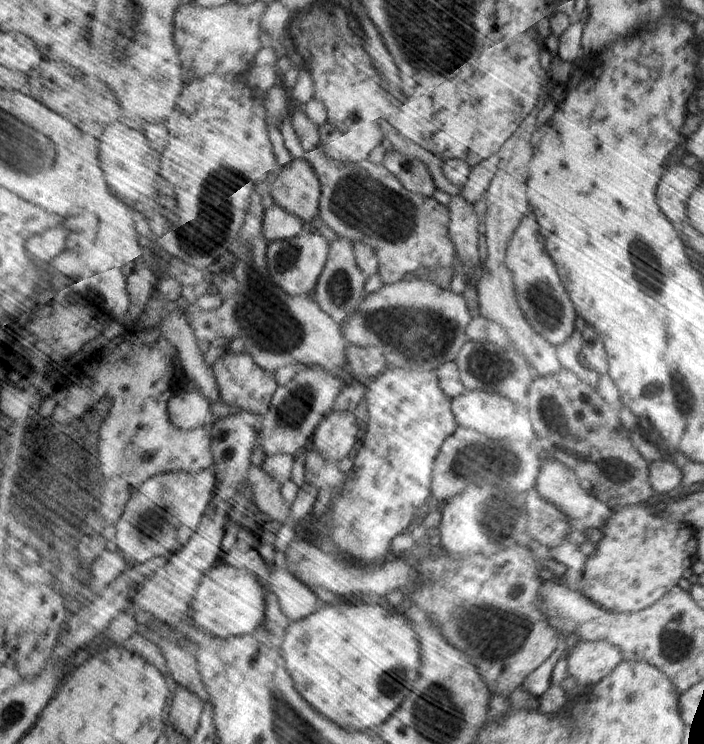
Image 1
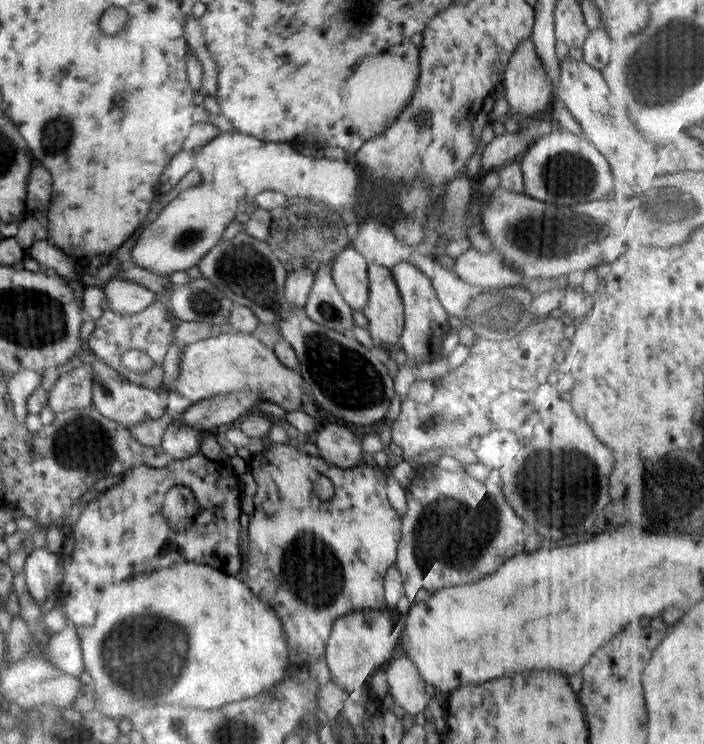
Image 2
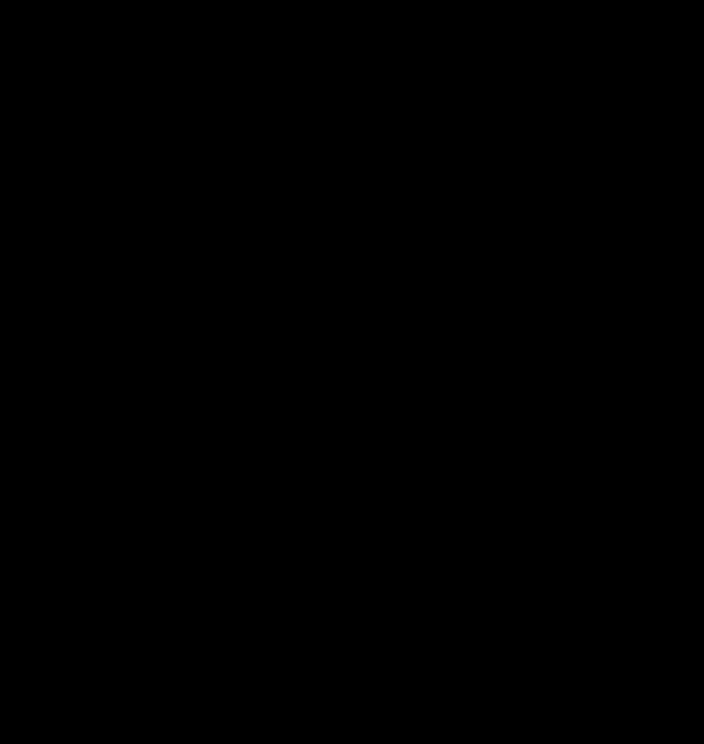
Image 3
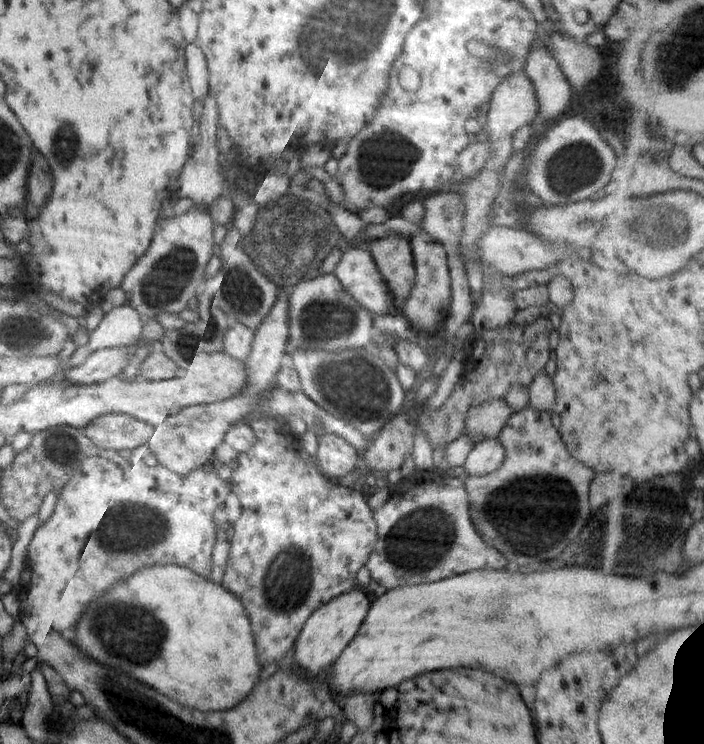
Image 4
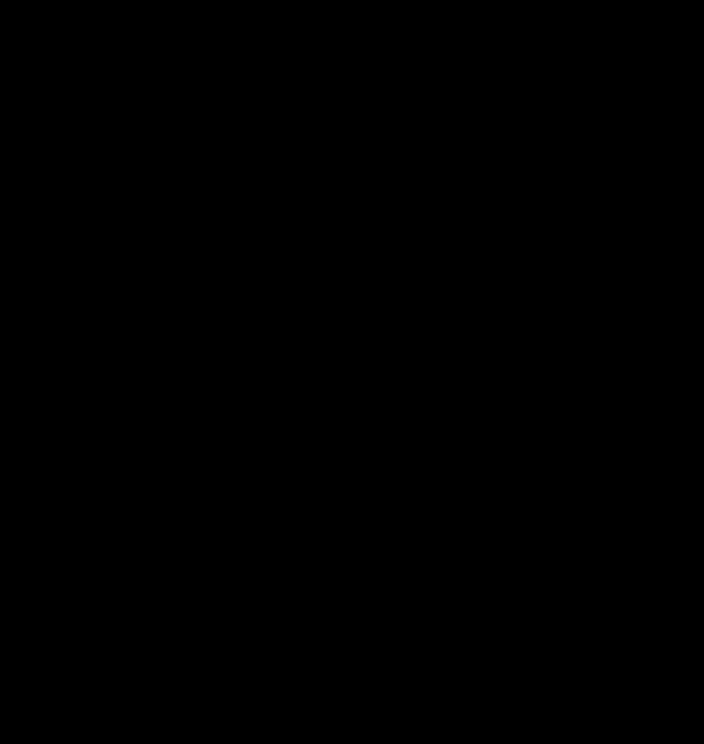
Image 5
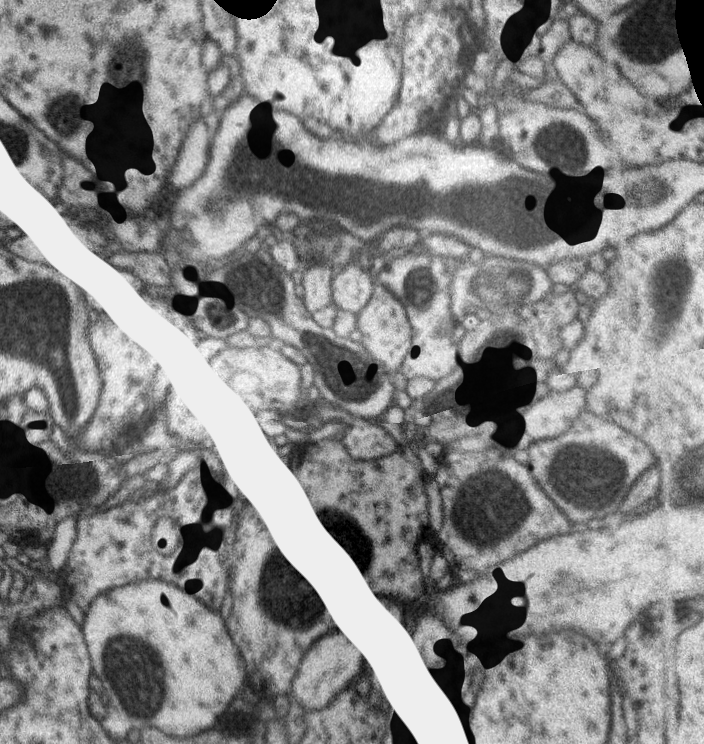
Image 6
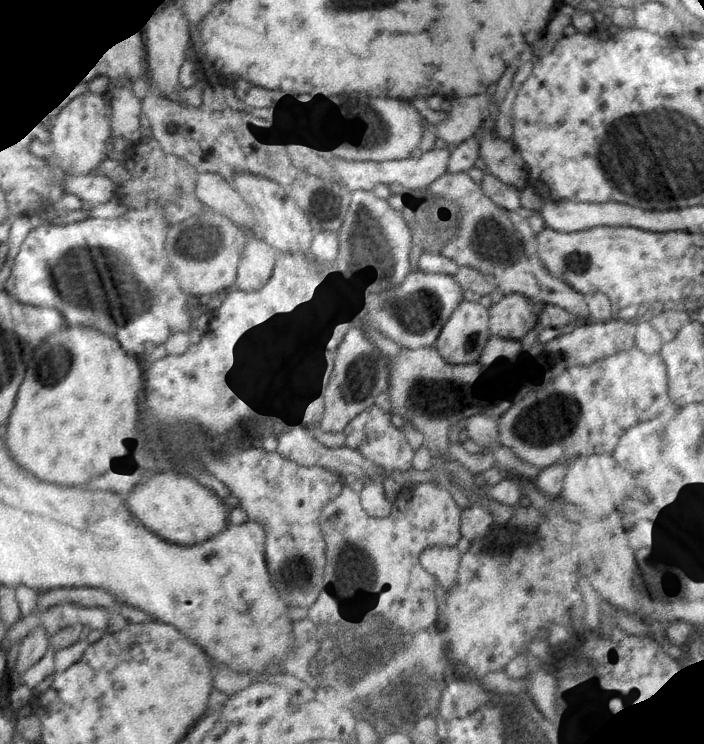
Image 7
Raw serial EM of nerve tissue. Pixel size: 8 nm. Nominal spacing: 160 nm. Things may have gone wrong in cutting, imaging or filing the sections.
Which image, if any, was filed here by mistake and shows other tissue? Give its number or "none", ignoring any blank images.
none

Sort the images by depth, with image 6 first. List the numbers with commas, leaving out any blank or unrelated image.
6, 2, 4, 7, 1

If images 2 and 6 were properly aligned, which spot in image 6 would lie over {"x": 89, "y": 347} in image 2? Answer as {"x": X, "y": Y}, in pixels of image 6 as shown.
{"x": 77, "y": 354}

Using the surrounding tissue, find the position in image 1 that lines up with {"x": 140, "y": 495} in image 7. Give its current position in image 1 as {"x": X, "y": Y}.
{"x": 260, "y": 626}

